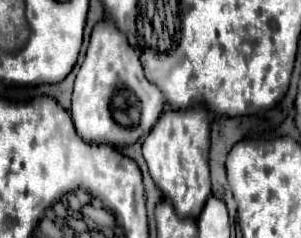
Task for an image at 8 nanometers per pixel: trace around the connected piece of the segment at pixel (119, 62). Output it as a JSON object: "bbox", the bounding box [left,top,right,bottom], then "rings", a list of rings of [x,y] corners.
{"bbox":[71,19,165,147],"rings":[[[107,19],[99,21],[93,27],[85,59],[79,67],[77,77],[75,77],[71,117],[73,117],[77,133],[89,143],[107,143],[107,145],[113,145],[113,147],[131,145],[141,135],[147,135],[151,131],[151,127],[155,125],[155,121],[163,113],[163,109],[165,109],[163,93],[157,89],[157,85],[147,81],[143,67],[139,63],[139,57],[137,57],[135,49],[127,43],[127,37],[121,31],[117,31],[117,27],[113,23],[109,23]]]}

